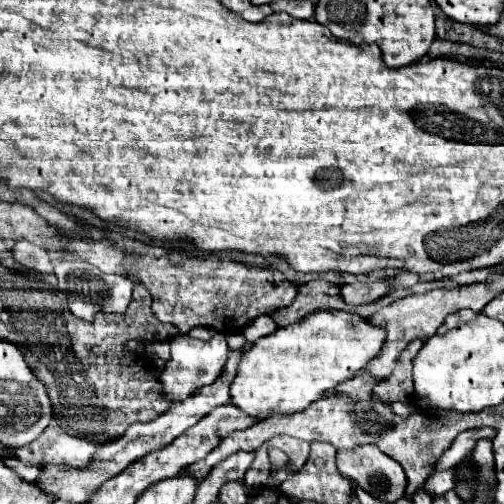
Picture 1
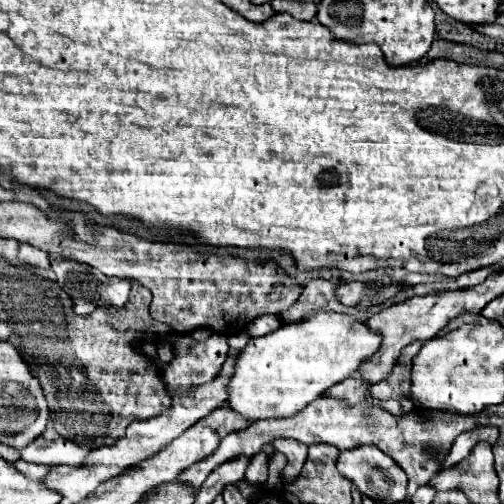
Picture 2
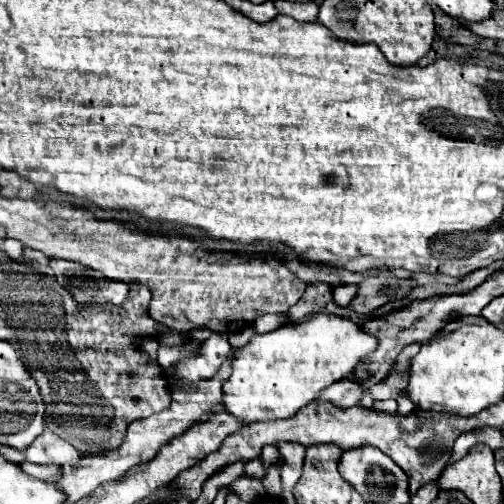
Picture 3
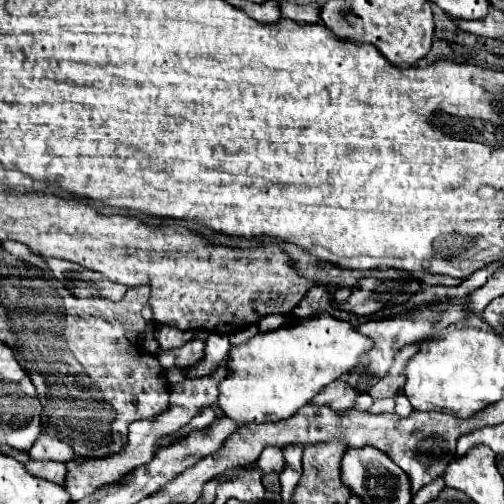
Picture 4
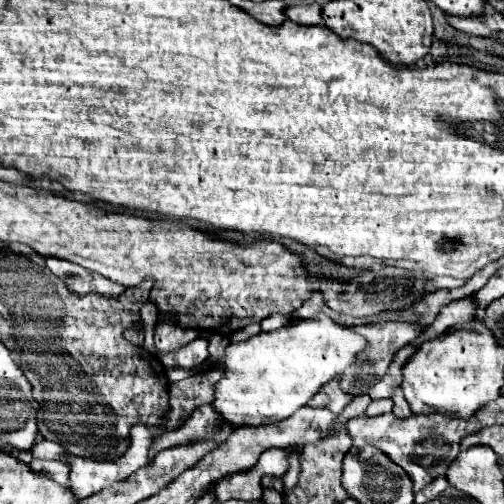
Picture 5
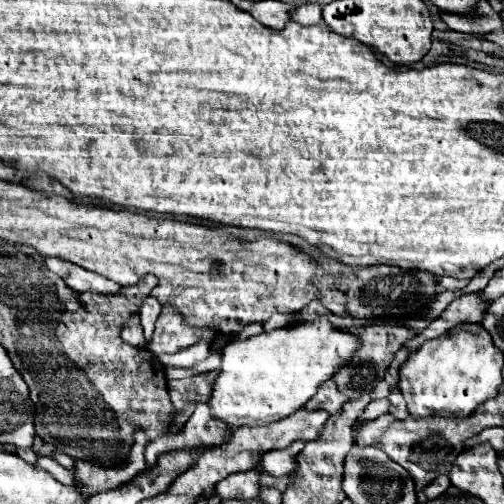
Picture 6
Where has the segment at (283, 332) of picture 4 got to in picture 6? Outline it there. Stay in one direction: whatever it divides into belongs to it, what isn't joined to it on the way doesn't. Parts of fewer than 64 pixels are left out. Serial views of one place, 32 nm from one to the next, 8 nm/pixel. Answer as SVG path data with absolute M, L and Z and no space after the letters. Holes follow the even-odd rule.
M326 316L262 332L246 340L232 340L222 350L222 368L212 386L210 416L238 426L262 426L290 416L316 394L320 382L330 380L352 356L358 340L336 330Z

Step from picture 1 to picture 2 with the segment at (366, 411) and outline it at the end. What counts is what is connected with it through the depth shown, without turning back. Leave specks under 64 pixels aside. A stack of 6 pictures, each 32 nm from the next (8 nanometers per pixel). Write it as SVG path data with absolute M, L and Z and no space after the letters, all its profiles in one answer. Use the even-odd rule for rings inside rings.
M318 398L318 400L314 400L312 404L308 404L304 410L300 410L296 416L290 416L290 418L284 418L284 420L260 420L260 422L252 422L248 428L244 428L244 430L240 430L240 432L228 434L228 436L220 442L220 448L218 448L212 456L208 456L208 458L192 464L192 468L184 470L184 472L180 474L180 482L190 484L190 486L194 488L194 494L196 494L196 492L200 490L202 482L208 478L208 474L210 474L214 468L218 468L220 464L224 464L224 462L228 462L228 460L234 460L234 458L238 458L238 456L248 456L248 458L252 458L252 456L256 456L256 454L260 452L260 448L262 448L264 444L270 444L270 442L276 440L276 438L292 438L292 440L298 440L298 442L308 444L308 446L310 446L310 444L318 444L318 442L334 444L338 450L348 450L348 448L356 448L356 446L364 446L364 444L378 446L384 454L388 454L388 456L406 472L406 476L408 476L408 496L412 496L412 494L416 492L416 488L428 484L428 468L430 468L430 476L436 474L436 472L442 468L442 466L440 466L440 464L442 464L442 458L450 452L452 442L456 440L456 436L458 436L460 432L464 432L464 430L474 428L474 426L476 426L474 420L466 420L464 416L456 416L456 414L450 414L450 412L412 410L412 412L408 412L408 414L404 414L404 416L394 416L394 414L382 410L376 402L372 402L372 404L360 402L360 404L356 404L356 406L346 406L346 404L340 404L340 402L332 400L332 398Z

